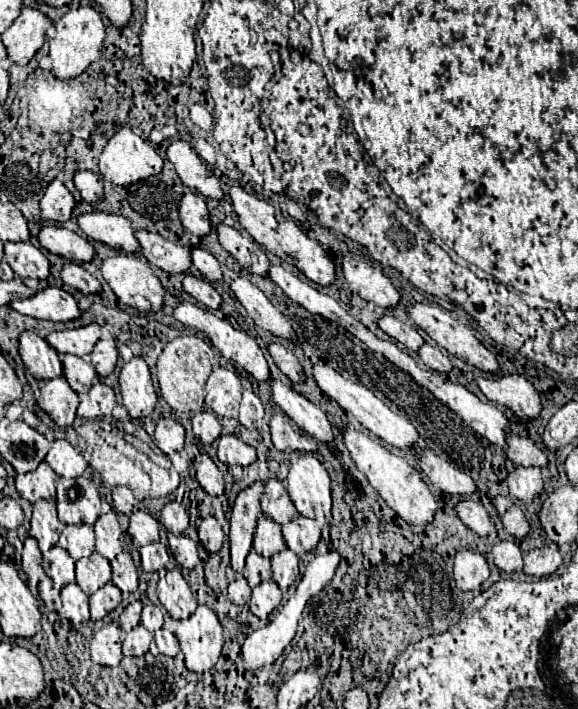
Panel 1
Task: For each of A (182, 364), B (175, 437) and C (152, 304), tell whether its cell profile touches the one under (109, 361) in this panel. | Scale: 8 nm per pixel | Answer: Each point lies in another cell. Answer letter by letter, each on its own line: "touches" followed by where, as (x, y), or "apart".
A: apart
B: apart
C: apart

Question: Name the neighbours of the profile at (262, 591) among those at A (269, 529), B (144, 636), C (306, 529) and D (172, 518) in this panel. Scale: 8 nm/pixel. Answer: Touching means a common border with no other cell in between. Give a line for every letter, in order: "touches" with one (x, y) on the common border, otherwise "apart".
A: apart
B: apart
C: apart
D: apart

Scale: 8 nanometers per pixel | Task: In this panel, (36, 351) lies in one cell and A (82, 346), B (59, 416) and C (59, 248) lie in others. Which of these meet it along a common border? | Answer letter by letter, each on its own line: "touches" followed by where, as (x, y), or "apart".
A: touches (52, 347)
B: touches (52, 378)
C: apart

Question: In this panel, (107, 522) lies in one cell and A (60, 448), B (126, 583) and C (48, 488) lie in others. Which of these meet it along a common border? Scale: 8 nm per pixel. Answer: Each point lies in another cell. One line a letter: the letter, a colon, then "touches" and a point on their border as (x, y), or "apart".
A: apart
B: touches (117, 554)
C: apart

